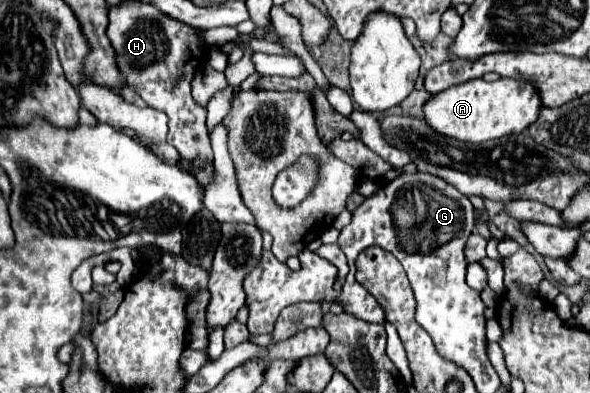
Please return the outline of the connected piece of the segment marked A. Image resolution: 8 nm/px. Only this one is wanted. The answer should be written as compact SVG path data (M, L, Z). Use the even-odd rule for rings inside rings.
M504 77L488 83L484 79L474 79L434 95L424 105L424 119L432 129L438 129L438 133L446 137L468 143L484 143L490 139L526 131L538 119L540 107L542 99L530 81Z

